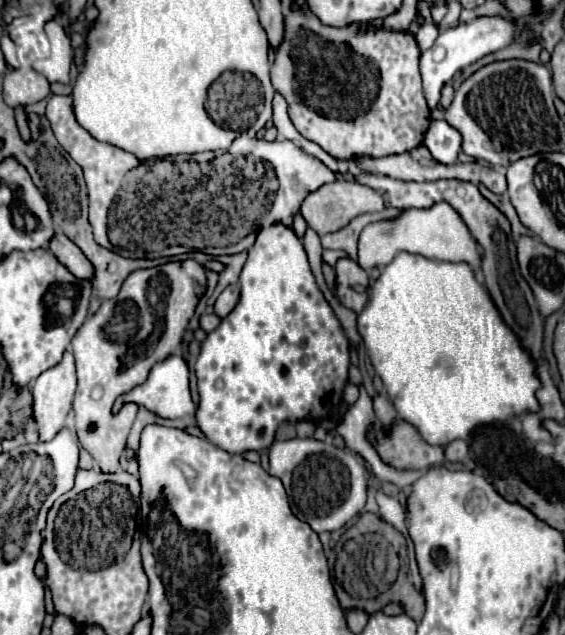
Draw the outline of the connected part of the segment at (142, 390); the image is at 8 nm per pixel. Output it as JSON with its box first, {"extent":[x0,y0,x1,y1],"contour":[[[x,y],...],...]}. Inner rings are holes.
{"extent":[114,354,194,418],"contour":[[[174,354],[174,356],[168,356],[166,360],[154,364],[154,368],[150,370],[150,376],[144,384],[136,386],[134,390],[130,390],[128,394],[120,396],[114,404],[114,410],[120,410],[120,406],[124,402],[136,402],[138,406],[144,406],[148,408],[150,412],[158,414],[158,416],[164,416],[164,418],[190,418],[194,414],[194,402],[192,402],[192,394],[190,394],[190,386],[188,386],[188,380],[190,378],[190,368],[188,368],[188,362],[180,356],[180,354]]]}

